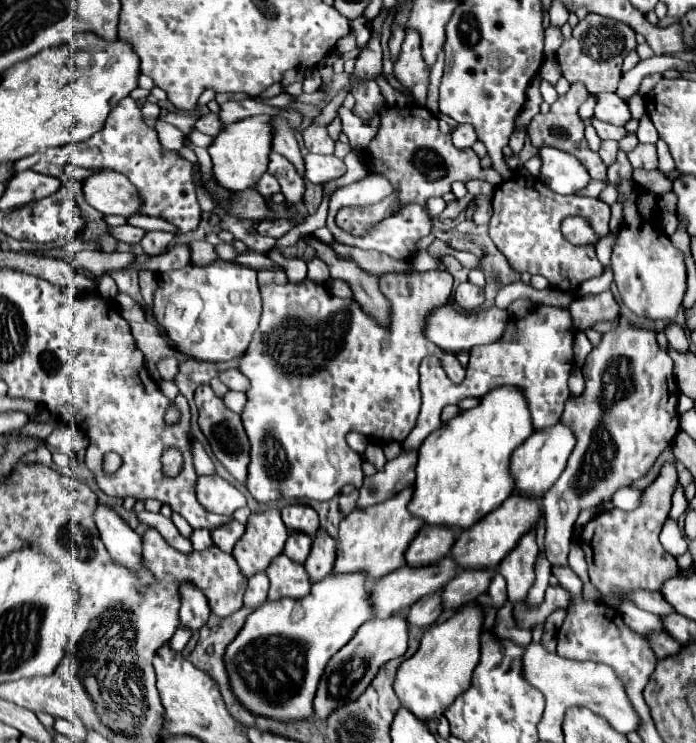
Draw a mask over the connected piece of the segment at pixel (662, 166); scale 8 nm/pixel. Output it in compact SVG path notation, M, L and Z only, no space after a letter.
M659 139L657 141L657 155L659 155L659 171L661 173L671 173L671 171L675 171L675 163L673 163L673 159L671 159L671 153L669 153L669 149L667 149L667 145Z

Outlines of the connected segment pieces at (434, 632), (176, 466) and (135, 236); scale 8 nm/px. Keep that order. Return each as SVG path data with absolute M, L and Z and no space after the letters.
M477 603L463 605L445 623L435 623L425 631L417 653L407 659L395 673L393 691L401 705L419 721L439 719L457 695L469 689L471 673L479 663L479 633L483 629L483 613Z
M167 449L163 455L163 467L167 475L175 475L181 469L181 455L175 449Z
M119 225L119 227L107 227L107 233L111 237L115 237L117 241L125 241L129 245L133 243L139 243L145 235L143 229L137 229L137 227L131 227L131 225Z

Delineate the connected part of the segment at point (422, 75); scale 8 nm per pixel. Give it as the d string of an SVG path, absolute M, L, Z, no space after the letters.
M405 29L405 41L403 49L399 53L399 59L395 63L395 77L411 89L415 101L419 105L425 105L427 87L429 87L429 73L431 67L423 63L423 55L419 51L419 31Z

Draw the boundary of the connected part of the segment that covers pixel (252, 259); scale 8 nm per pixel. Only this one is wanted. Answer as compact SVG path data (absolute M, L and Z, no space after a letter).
M251 251L251 253L247 253L247 255L239 255L239 257L237 257L237 263L243 263L243 265L253 267L253 269L257 269L257 271L263 268L279 267L279 265L270 258L255 251Z

